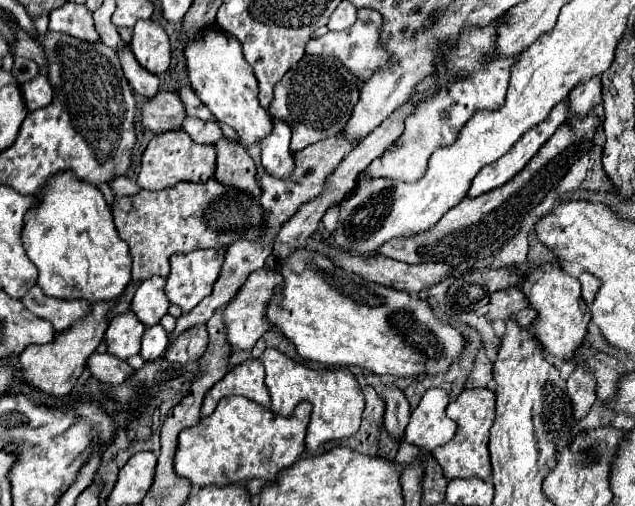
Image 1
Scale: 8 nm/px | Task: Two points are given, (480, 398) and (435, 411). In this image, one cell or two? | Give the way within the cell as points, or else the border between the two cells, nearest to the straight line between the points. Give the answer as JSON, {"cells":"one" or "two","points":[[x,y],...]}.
{"cells":"two","points":[[430,452],[448,443],[455,436],[456,423],[447,417],[445,411],[450,400]]}

